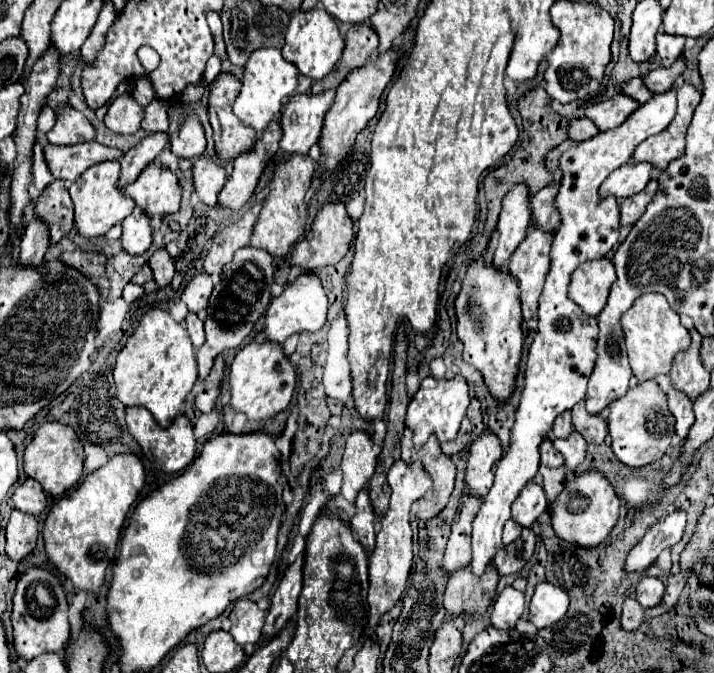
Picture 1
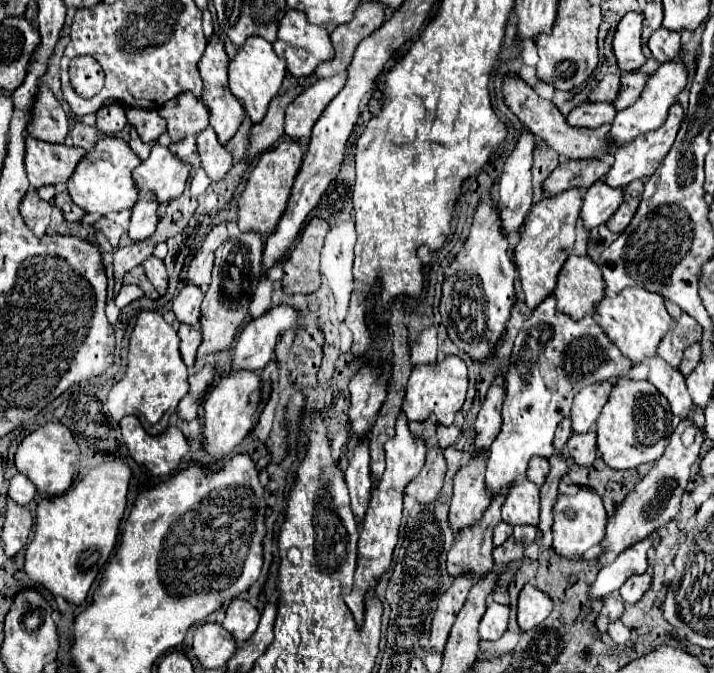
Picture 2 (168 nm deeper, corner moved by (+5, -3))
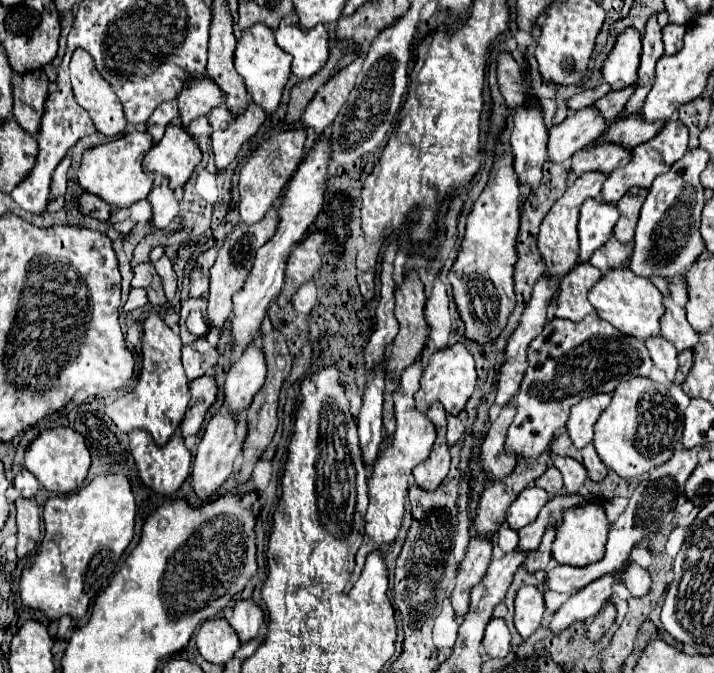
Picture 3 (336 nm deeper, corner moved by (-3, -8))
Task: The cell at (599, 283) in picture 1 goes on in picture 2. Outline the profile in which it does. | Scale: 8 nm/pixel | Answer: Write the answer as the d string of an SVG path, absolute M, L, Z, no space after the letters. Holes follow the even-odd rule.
M569 255L557 277L553 295L557 299L557 309L571 319L593 315L597 301L601 301L605 295L605 283L599 265L589 257Z

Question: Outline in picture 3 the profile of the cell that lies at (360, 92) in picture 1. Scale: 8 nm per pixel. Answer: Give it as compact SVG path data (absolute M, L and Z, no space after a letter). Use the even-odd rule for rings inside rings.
M321 138L311 152L305 154L305 158L301 160L301 164L297 166L293 178L289 180L289 186L285 190L285 198L279 206L279 226L275 236L257 250L255 262L253 262L253 272L249 272L249 280L245 284L245 288L241 292L237 292L237 296L233 296L233 312L235 312L235 320L233 320L233 344L237 350L247 348L247 344L253 340L255 334L259 334L259 326L261 320L267 314L269 302L279 296L283 282L285 282L285 268L287 268L287 260L291 250L295 248L297 242L301 242L301 238L305 236L307 228L315 222L317 214L323 208L323 198L325 198L325 190L327 190L327 170L331 164L331 140L329 138Z

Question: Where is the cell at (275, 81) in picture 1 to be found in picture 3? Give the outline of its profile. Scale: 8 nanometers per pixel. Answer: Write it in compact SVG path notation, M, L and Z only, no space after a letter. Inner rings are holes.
M255 24L253 28L241 32L241 38L237 42L235 50L235 70L245 80L245 88L251 96L251 100L265 110L265 114L273 114L281 102L283 88L291 74L291 60L287 52L281 52L275 44L275 34L265 24Z

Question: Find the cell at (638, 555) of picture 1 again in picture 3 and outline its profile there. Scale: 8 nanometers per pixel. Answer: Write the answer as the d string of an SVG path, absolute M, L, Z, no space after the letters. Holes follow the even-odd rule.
M605 574L597 578L595 582L587 584L581 592L573 594L553 616L551 620L551 630L559 632L573 624L575 620L587 620L595 616L613 596L613 586L623 582L621 574Z

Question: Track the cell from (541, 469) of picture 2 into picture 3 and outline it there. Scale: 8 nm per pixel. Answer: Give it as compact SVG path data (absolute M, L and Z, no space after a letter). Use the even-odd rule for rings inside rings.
M549 466L549 468L543 472L543 476L535 480L535 484L541 486L547 494L555 494L555 492L559 492L559 490L563 488L563 478L561 478L561 472L559 472L557 468Z

